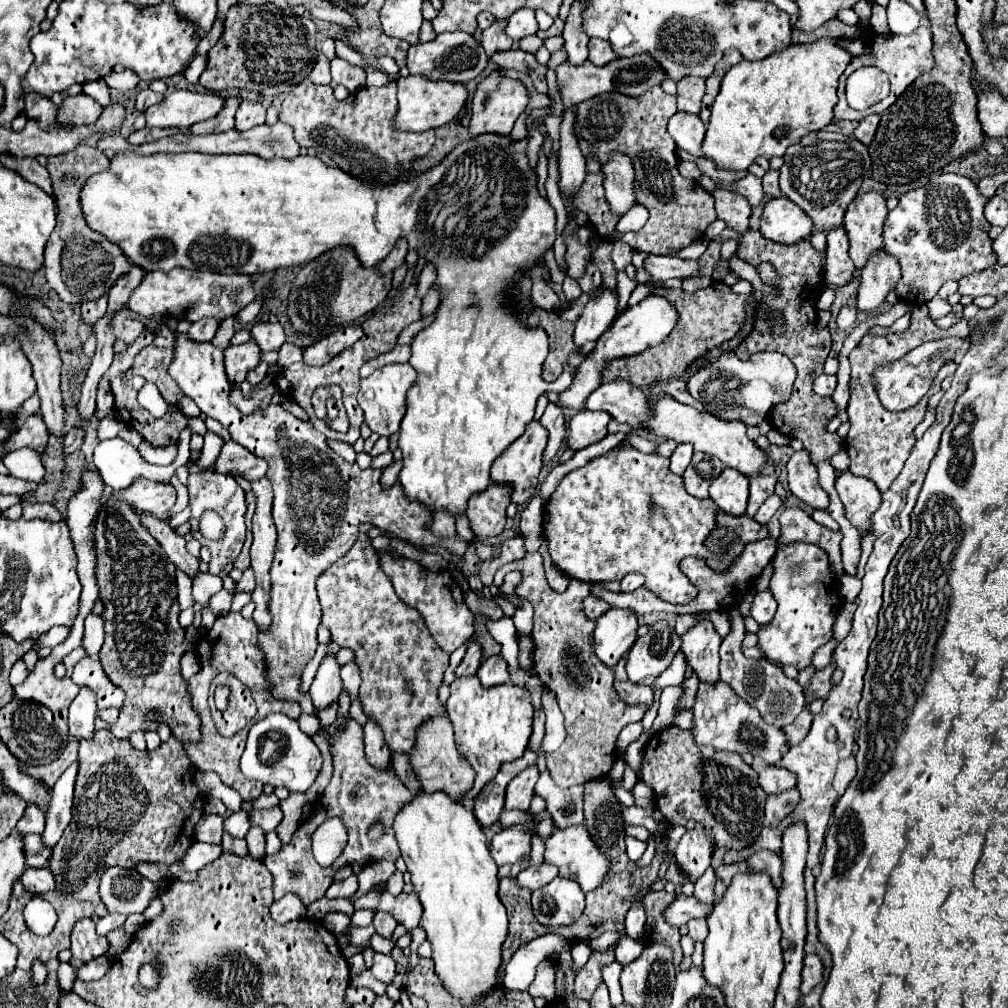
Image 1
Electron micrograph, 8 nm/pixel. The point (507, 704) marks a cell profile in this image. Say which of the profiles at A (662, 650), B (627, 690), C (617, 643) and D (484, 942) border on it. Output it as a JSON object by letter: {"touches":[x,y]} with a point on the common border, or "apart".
{"A":"apart","B":"apart","C":"apart","D":{"touches":[461,803]}}

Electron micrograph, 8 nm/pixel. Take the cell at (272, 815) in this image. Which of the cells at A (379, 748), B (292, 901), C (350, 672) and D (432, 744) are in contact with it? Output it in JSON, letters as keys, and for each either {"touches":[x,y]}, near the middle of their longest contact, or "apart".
{"A":"apart","B":"apart","C":"apart","D":"apart"}

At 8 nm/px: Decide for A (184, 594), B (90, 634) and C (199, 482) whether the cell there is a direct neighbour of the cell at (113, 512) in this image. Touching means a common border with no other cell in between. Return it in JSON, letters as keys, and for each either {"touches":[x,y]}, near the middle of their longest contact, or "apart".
{"A":{"touches":[176,592]},"B":{"touches":[104,634]},"C":"apart"}

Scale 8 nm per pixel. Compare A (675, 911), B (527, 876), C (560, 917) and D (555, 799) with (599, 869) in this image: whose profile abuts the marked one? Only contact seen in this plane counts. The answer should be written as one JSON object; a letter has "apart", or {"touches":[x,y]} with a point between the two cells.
{"A":"apart","B":{"touches":[554,865]},"C":{"touches":[574,881]},"D":{"touches":[569,827]}}

